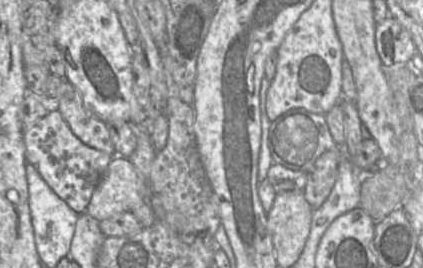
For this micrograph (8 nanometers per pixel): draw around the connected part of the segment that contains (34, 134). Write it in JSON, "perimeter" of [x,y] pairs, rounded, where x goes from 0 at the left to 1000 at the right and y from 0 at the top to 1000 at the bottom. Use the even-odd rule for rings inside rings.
{"perimeter":[[[135,407],[54,481],[61,608],[76,612],[116,698],[184,799],[201,795],[267,586],[201,541],[182,515]]]}

